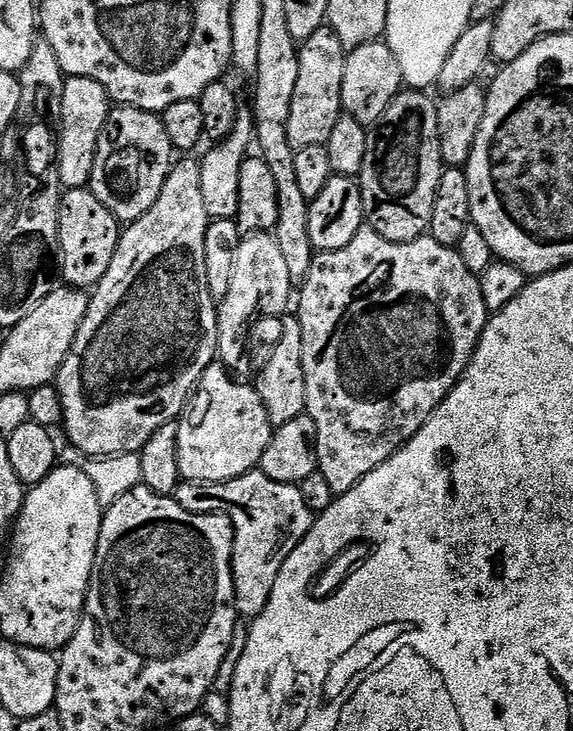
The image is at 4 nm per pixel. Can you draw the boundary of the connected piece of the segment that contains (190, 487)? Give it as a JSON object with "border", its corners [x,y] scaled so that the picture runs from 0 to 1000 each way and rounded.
{"border":[[[442,643],[407,657],[339,657],[316,661],[316,668],[304,673],[304,683],[333,700],[368,700],[372,703],[407,703],[421,700],[433,710],[433,722],[410,724],[412,743],[405,754],[405,784],[412,791],[412,819],[421,844],[445,845],[461,836],[471,824],[478,802],[496,778],[497,769],[513,758],[517,748],[541,731],[541,725],[555,710],[553,702],[538,687],[529,666],[513,662],[478,659],[466,648]]]}

